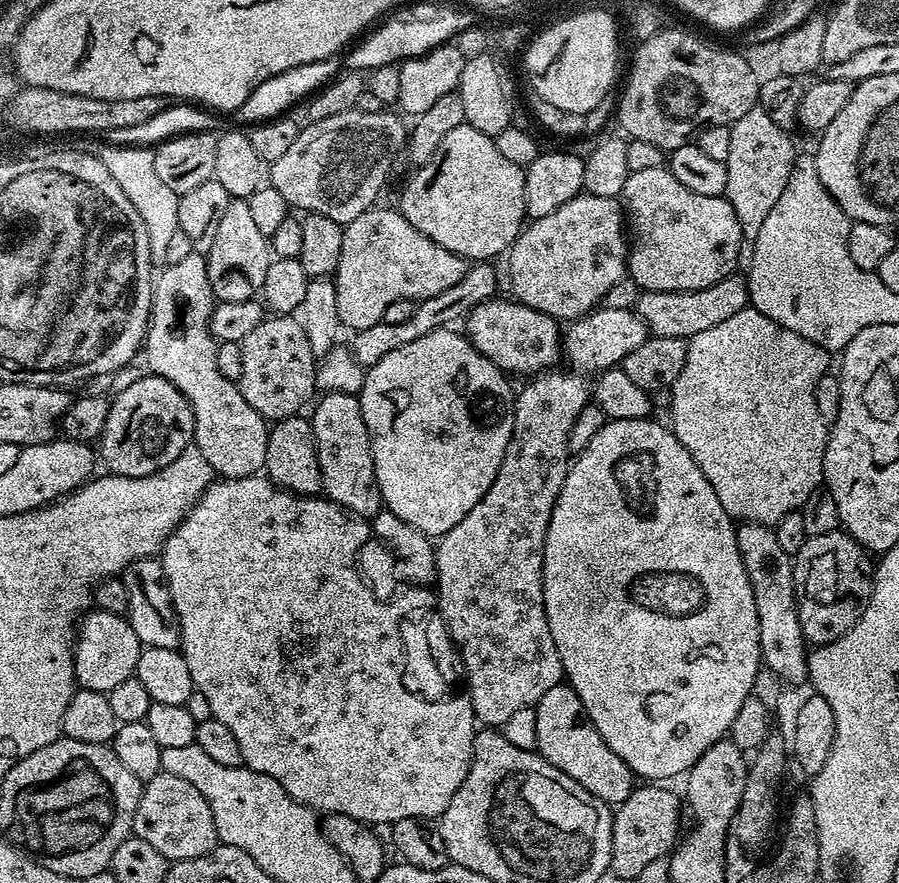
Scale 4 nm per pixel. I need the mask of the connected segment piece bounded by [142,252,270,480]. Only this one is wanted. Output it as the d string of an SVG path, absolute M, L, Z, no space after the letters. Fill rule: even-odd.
M192 252L182 262L161 267L152 285L152 310L148 314L148 334L144 337L142 352L150 362L151 375L166 378L166 382L178 386L178 390L182 390L190 402L194 410L194 446L202 450L202 458L210 462L213 473L226 480L237 480L255 476L263 469L270 424L262 414L258 414L258 410L254 410L254 406L250 406L250 402L246 402L246 398L242 398L239 383L224 377L218 370L218 342L210 334L213 307L208 262L201 253Z

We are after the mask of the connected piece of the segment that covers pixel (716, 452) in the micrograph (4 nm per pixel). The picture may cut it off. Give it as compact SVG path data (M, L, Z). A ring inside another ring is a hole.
M751 306L738 310L738 314L726 318L726 322L718 322L718 326L710 326L710 330L702 330L702 334L694 334L688 340L686 364L682 366L682 374L678 374L670 389L672 395L670 427L678 442L682 442L686 450L690 450L690 458L698 462L698 470L706 474L706 482L714 486L714 494L718 494L722 510L726 510L726 514L731 516L733 521L774 526L779 520L786 518L786 514L800 509L806 498L810 498L810 494L814 494L814 490L821 487L829 425L824 424L822 418L818 418L818 406L814 403L814 386L818 386L818 378L829 375L828 360L830 353L825 348L810 342L810 338L802 338L802 334L794 330L786 330L786 326L778 326L778 322L766 318L766 314Z

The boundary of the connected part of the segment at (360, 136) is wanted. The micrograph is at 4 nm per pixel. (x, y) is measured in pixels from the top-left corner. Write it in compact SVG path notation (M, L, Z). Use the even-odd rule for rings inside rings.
M353 110L346 114L334 114L334 118L322 118L305 123L298 138L290 145L290 150L283 158L278 158L270 166L270 186L286 198L289 209L301 208L304 214L322 214L334 218L342 226L354 222L358 214L368 211L377 203L376 200L389 183L390 162L402 152L406 144L406 124L395 111L362 112Z

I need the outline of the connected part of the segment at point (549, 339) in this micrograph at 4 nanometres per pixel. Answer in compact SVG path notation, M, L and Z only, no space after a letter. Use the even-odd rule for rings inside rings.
M500 299L487 300L467 312L468 341L506 374L517 372L523 378L531 378L555 369L562 360L562 328L558 321L515 299Z

